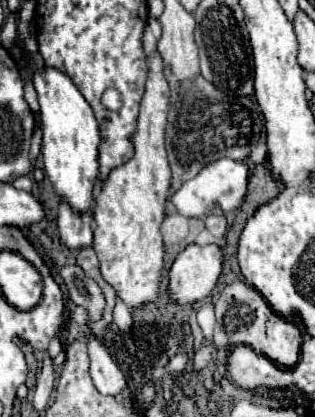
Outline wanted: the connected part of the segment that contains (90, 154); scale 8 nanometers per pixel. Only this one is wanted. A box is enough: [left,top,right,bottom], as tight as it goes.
[33,67,101,213]

